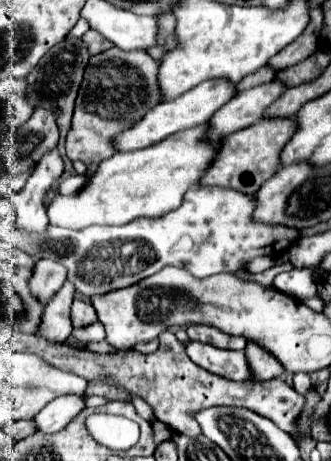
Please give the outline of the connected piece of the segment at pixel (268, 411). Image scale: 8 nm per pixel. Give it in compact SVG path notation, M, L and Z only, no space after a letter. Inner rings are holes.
M16 331L16 351L36 353L48 359L48 363L54 363L54 367L62 367L64 371L82 375L88 381L112 379L120 389L142 397L154 409L154 417L166 427L170 427L174 433L198 437L200 427L192 417L194 411L214 405L232 405L232 407L246 407L250 411L256 411L258 415L268 417L282 431L292 435L294 441L298 441L298 417L306 403L300 393L296 393L290 385L286 385L280 379L258 381L258 383L236 383L218 377L214 373L208 373L190 361L190 357L186 355L186 343L180 343L172 331L162 331L160 347L150 355L138 353L134 349L116 353L92 353L66 341L54 343L38 335L28 335L20 331Z

